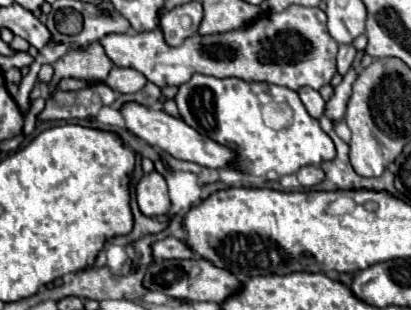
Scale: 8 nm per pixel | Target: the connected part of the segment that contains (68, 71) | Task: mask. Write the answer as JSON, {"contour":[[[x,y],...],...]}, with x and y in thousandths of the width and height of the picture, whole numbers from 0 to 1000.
{"contour":[[[229,135],[195,161],[170,161],[151,194],[131,206],[131,252],[122,290],[136,284],[146,252],[195,252],[195,258],[258,258],[277,219],[273,194],[258,181],[248,142]]]}

